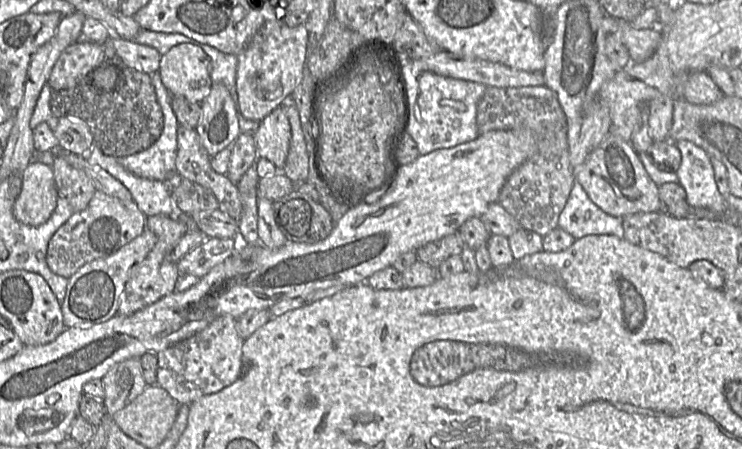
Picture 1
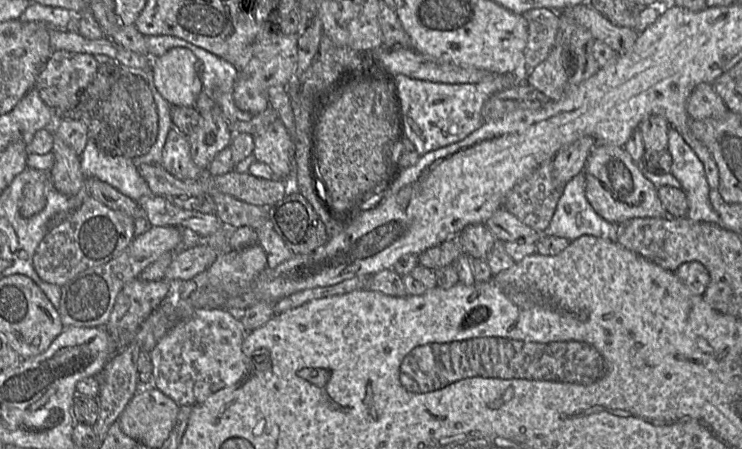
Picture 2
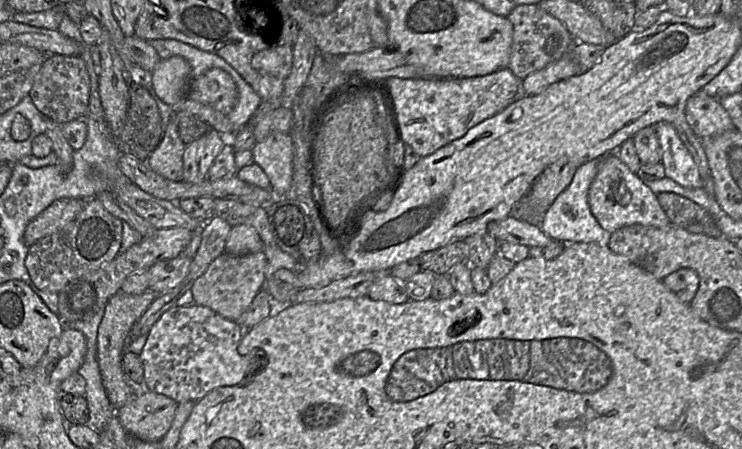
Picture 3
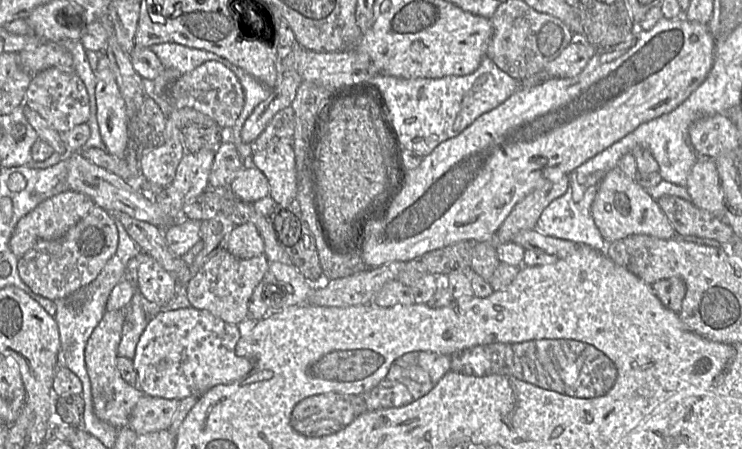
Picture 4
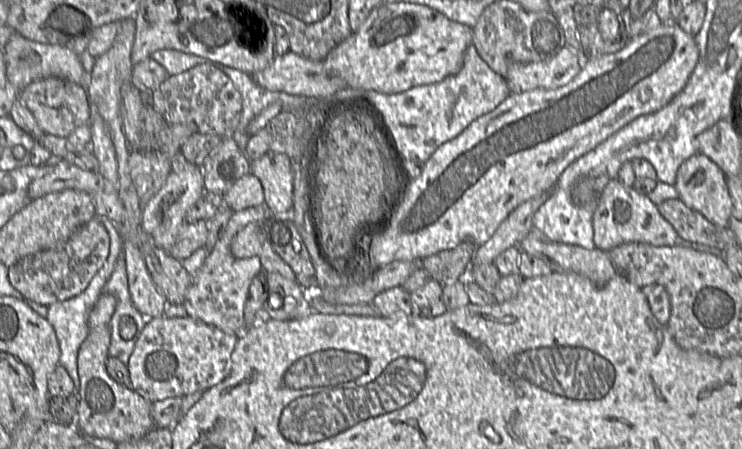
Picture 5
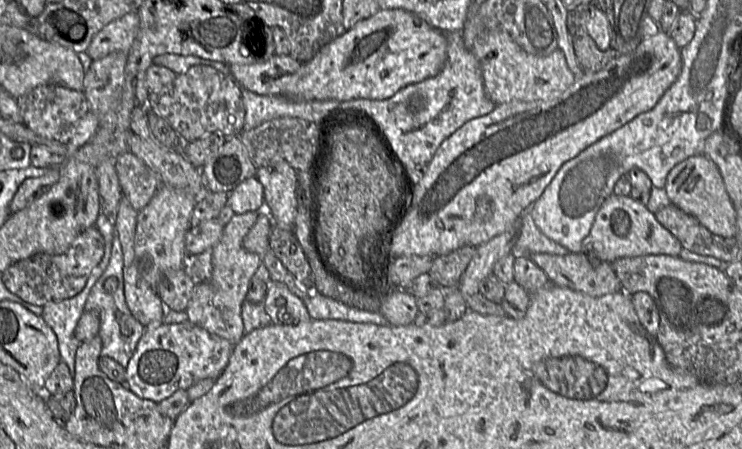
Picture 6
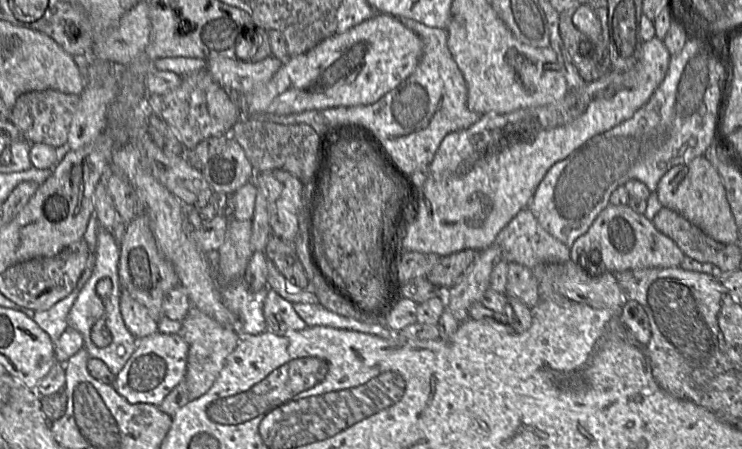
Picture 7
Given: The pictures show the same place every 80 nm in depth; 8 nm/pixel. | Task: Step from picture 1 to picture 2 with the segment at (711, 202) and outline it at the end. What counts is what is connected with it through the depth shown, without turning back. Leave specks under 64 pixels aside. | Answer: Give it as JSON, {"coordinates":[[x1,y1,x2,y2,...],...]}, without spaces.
{"coordinates":[[672,127,668,130,667,150,672,157,670,173,681,183,688,200,686,217,696,222,720,225,720,218,710,200,710,187,704,166,692,148]]}

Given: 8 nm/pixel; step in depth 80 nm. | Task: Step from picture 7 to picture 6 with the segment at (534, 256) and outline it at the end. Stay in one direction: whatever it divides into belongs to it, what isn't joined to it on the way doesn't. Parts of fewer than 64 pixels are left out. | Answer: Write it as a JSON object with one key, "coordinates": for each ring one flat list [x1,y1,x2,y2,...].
{"coordinates":[[530,210,519,217,519,235,511,249,514,257,531,257,537,253,565,255,569,253,565,247,544,235,536,226]]}

